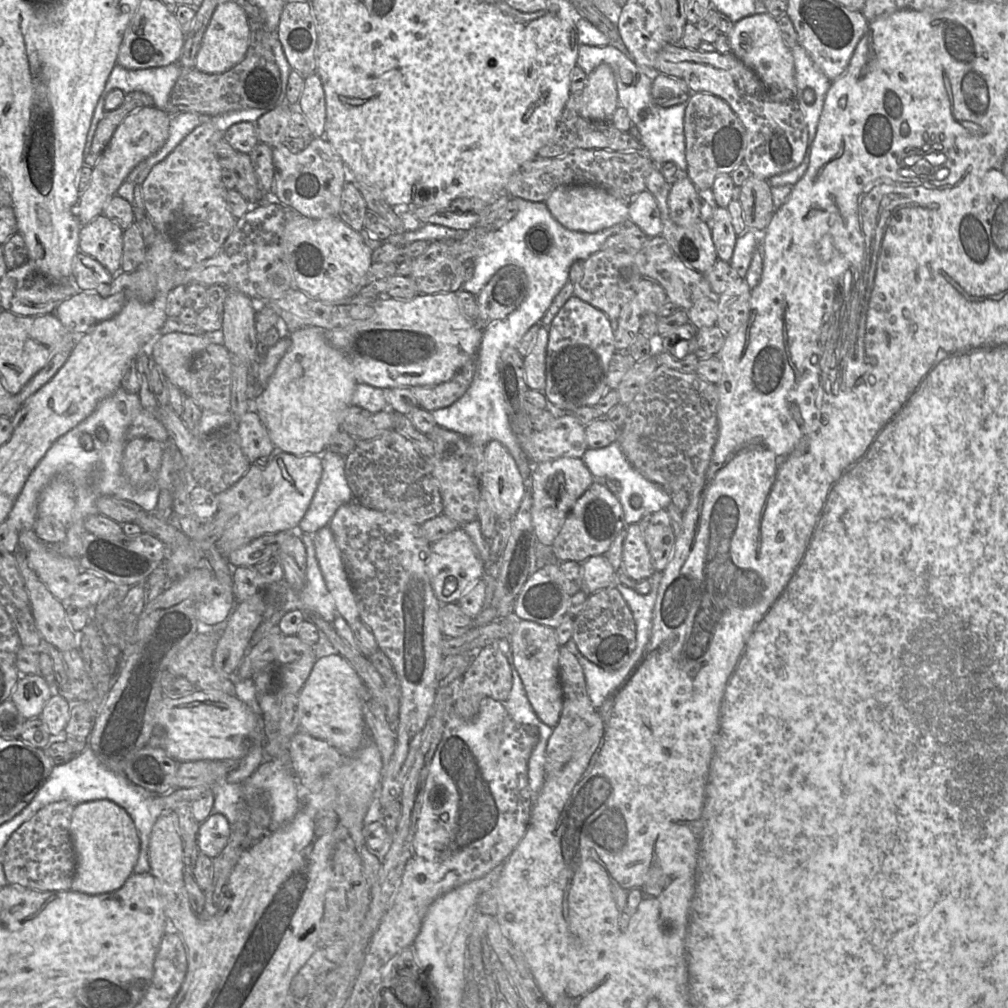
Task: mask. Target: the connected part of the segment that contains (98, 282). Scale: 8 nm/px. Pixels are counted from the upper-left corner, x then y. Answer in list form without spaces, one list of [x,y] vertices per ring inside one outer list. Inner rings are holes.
[[[81,251],[74,258],[73,283],[79,291],[88,294],[108,296],[112,282],[121,273],[124,273],[122,267],[112,274],[95,258]]]

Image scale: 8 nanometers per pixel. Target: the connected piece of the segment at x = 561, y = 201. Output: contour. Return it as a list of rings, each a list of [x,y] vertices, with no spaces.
[[[594,185],[559,186],[549,195],[545,204],[560,224],[573,231],[595,233],[629,218],[629,205]]]

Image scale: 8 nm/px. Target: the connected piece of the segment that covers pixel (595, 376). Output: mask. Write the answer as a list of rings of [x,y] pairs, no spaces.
[[[571,296],[549,327],[544,389],[547,409],[562,412],[595,406],[611,390],[607,385],[607,373],[610,360],[616,352],[610,319],[599,309]]]

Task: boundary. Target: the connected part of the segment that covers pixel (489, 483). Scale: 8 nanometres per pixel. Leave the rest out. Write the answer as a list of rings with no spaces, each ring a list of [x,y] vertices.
[[[497,440],[490,441],[484,449],[480,491],[498,518],[511,520],[526,493],[514,458]]]

